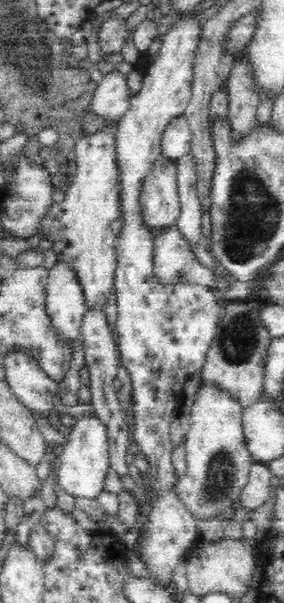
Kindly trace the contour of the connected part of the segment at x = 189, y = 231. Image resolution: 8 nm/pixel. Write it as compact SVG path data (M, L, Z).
M189 154L178 161L177 183L178 205L175 223L181 231L182 237L187 241L189 248L195 252L203 248L203 224L202 206L196 191L196 178L194 175L193 157Z

